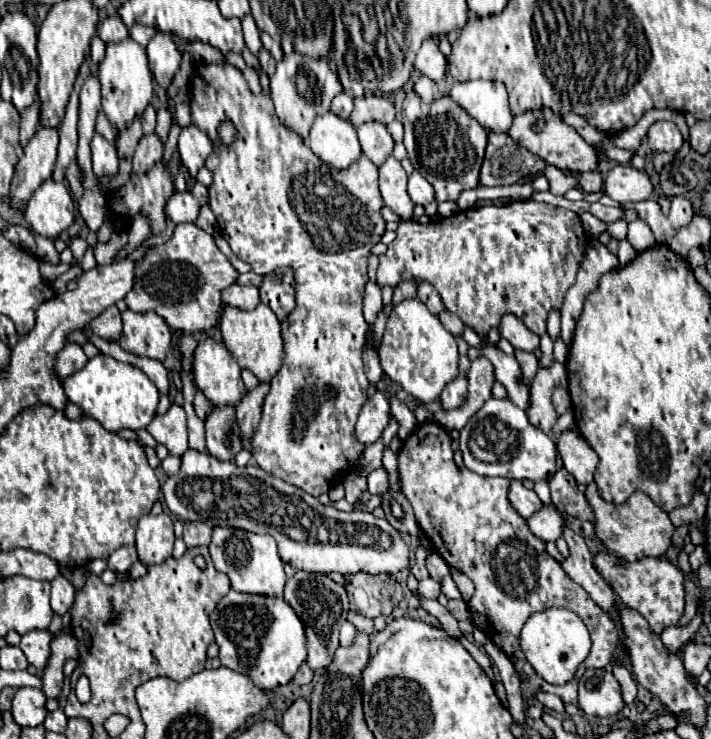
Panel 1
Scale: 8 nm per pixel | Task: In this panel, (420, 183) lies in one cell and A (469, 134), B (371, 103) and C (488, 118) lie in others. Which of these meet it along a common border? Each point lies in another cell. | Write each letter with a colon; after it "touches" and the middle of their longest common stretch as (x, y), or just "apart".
A: touches (426, 180)
B: apart
C: apart

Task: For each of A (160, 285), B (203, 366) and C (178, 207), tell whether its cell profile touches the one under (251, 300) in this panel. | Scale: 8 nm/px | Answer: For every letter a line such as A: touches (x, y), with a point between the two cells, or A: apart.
A: touches (223, 289)
B: apart
C: apart

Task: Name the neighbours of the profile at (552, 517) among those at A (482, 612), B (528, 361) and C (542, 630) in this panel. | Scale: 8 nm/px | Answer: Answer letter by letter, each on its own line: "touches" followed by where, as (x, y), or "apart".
A: touches (534, 532)
B: apart
C: apart

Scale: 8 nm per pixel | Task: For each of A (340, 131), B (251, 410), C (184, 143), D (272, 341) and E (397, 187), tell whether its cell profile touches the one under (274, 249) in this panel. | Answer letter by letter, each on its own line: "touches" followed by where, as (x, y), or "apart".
A: touches (326, 162)
B: touches (261, 411)
C: touches (207, 136)
D: touches (283, 352)
E: touches (378, 187)

